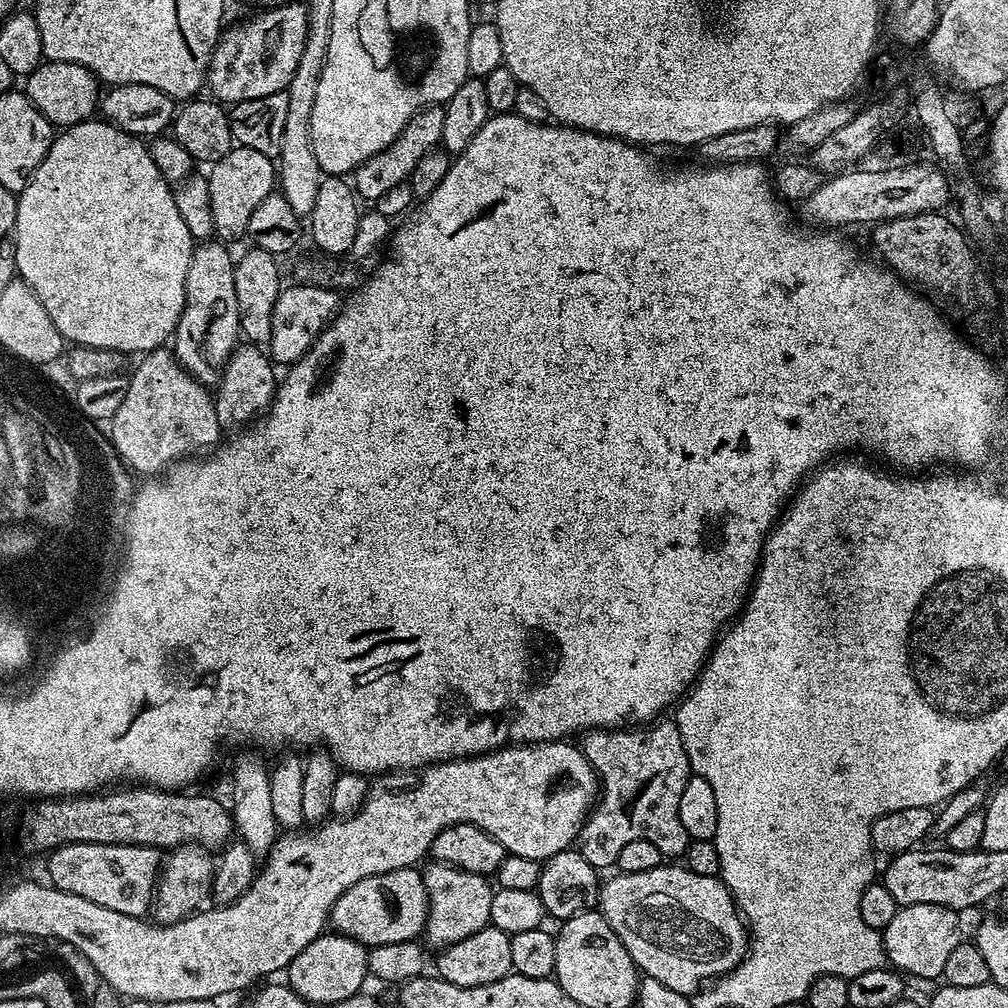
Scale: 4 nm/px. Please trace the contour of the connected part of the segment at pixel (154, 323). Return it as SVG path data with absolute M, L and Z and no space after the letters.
M103 118L83 120L80 124L63 129L53 139L46 158L42 158L38 170L34 170L30 182L19 193L16 201L15 271L19 279L25 280L32 287L42 306L46 306L46 312L65 341L76 346L102 346L102 350L118 350L125 354L147 354L155 348L165 347L173 339L184 309L184 287L194 241L190 230L186 230L186 222L182 222L178 214L178 206L174 206L172 193L173 189L164 181L164 175L158 166L154 166L154 158L150 158L148 144L143 139L131 136L129 132L115 128Z

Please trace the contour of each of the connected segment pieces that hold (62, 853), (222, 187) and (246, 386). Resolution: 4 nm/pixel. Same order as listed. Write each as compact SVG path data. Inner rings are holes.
M63 844L55 849L47 860L49 876L47 879L52 887L58 890L78 894L78 898L98 902L98 906L106 906L106 910L118 910L118 914L127 916L147 917L153 907L157 881L161 877L161 849L137 844Z
M234 146L226 158L211 165L207 173L210 182L210 207L214 209L214 226L216 236L221 241L233 242L247 233L250 226L250 214L258 210L258 202L269 196L278 184L278 168L273 157L258 154L258 150L250 150Z
M237 347L228 360L220 383L214 392L218 422L225 433L232 431L235 433L267 413L278 387L278 375L276 376L275 371L277 372L277 369L263 347Z

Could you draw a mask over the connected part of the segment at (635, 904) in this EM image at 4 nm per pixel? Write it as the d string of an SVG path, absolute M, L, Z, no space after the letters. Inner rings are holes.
M683 866L668 867L642 870L642 874L620 872L609 880L607 877L600 889L598 911L606 918L614 934L618 934L622 946L626 946L630 958L644 976L658 978L658 982L670 986L670 990L691 997L705 982L724 976L744 961L748 955L750 933L744 917L732 901L730 890L719 876L702 878L702 874L694 874Z

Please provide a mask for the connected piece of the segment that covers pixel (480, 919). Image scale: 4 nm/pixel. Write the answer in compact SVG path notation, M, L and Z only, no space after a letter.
M439 862L429 865L422 872L428 895L428 920L424 923L423 931L423 935L428 936L427 943L432 943L436 950L443 950L454 942L462 942L462 938L470 938L470 934L478 934L478 930L489 927L490 902L494 891L489 877Z

